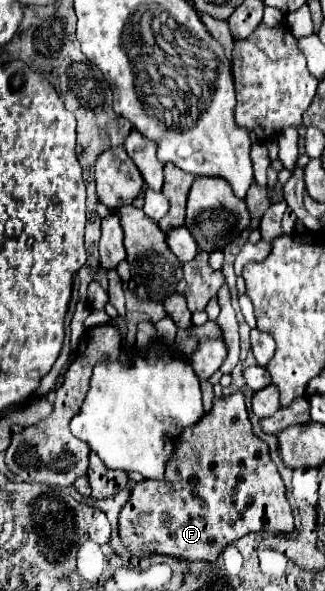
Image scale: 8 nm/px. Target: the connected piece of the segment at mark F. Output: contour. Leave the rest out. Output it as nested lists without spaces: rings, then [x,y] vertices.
[[[241,391],[215,399],[213,409],[203,415],[199,425],[183,433],[183,437],[179,439],[179,449],[167,465],[167,479],[171,483],[153,479],[137,483],[131,491],[127,505],[121,509],[119,535],[125,547],[135,557],[143,557],[149,553],[165,553],[185,561],[215,563],[217,555],[229,543],[241,539],[251,531],[293,531],[293,509],[285,497],[285,483],[269,457],[267,443],[253,435]]]

